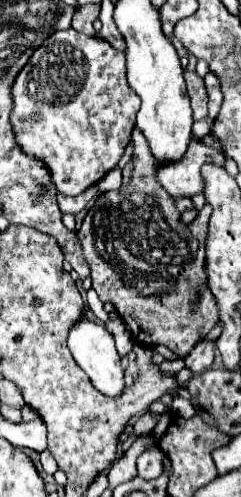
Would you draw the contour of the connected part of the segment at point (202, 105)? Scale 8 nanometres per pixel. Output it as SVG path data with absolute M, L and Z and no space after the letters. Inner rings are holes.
M186 72L186 86L188 94L192 100L192 110L194 110L194 120L202 120L208 116L208 94L204 90L204 80L196 72Z

